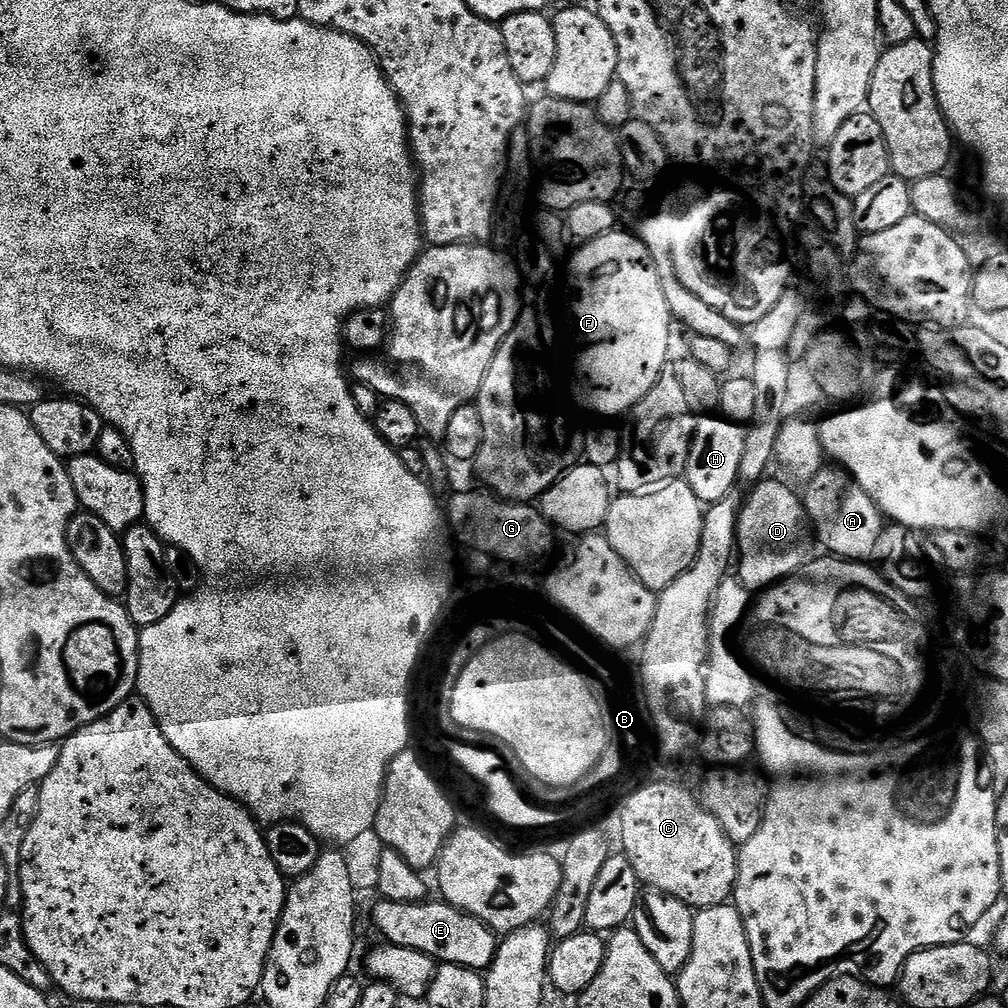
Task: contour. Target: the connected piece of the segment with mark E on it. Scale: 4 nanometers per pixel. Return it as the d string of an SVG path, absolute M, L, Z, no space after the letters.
M383 898L377 901L372 908L372 924L384 935L387 943L406 950L418 950L436 961L437 965L453 964L483 973L492 964L498 947L497 933L473 916L443 902L406 904Z

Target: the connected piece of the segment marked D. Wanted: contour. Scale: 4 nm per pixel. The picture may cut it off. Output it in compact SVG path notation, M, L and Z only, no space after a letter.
M765 479L763 482L755 485L755 488L751 491L753 492L745 499L743 508L739 513L739 520L736 526L736 542L738 545L738 566L740 562L740 572L738 572L738 578L743 582L744 587L749 590L755 590L755 588L760 588L759 590L767 590L772 587L773 584L779 584L782 580L787 580L790 576L795 576L801 568L804 567L806 561L809 559L808 556L808 532L810 536L810 528L806 523L806 513L804 511L804 505L802 503L801 497L799 495L795 496L786 485L780 484L779 479Z

